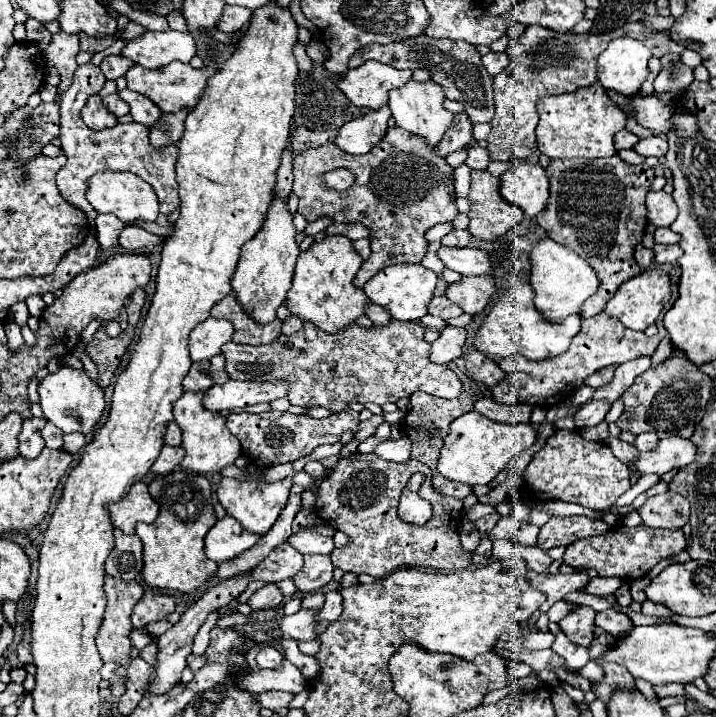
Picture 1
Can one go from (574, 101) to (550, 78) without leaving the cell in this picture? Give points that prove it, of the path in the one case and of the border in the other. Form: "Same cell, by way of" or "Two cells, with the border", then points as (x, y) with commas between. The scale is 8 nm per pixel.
Two cells, with the border (536, 151), (535, 129), (539, 122), (537, 103), (543, 97), (574, 92), (578, 88), (592, 86), (597, 81)

